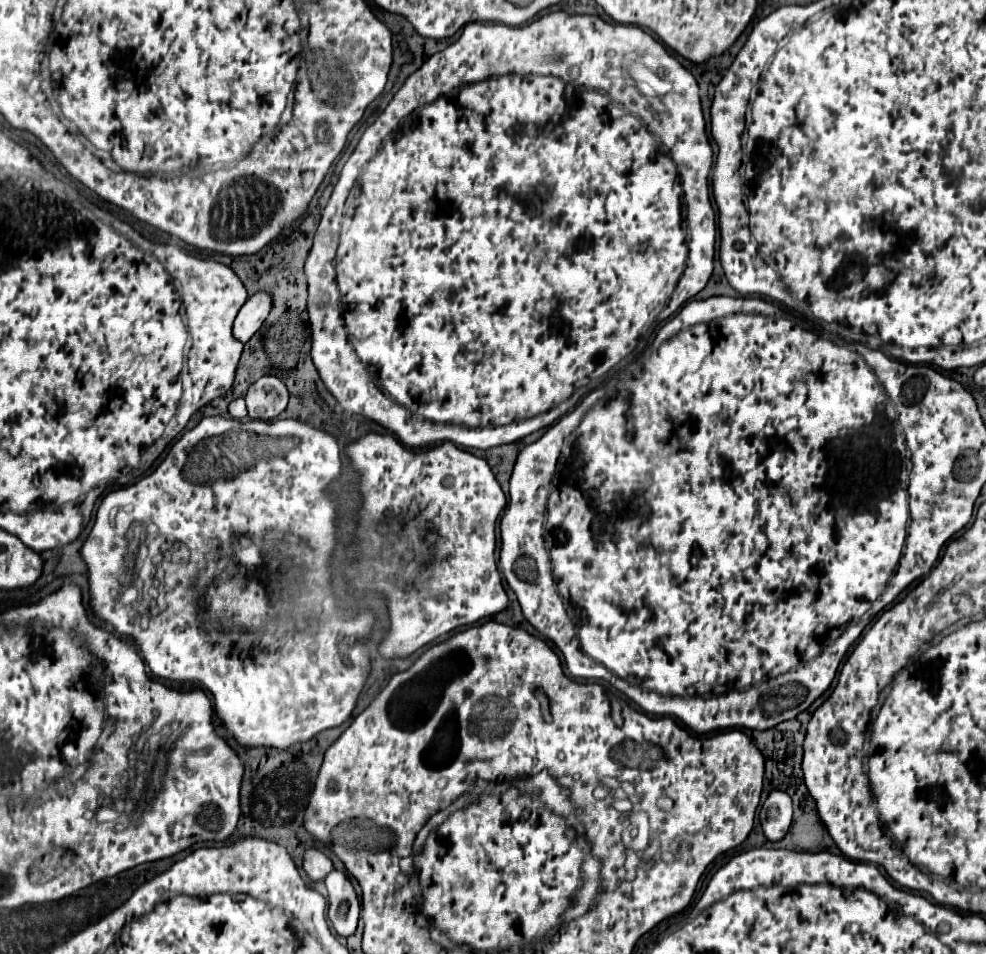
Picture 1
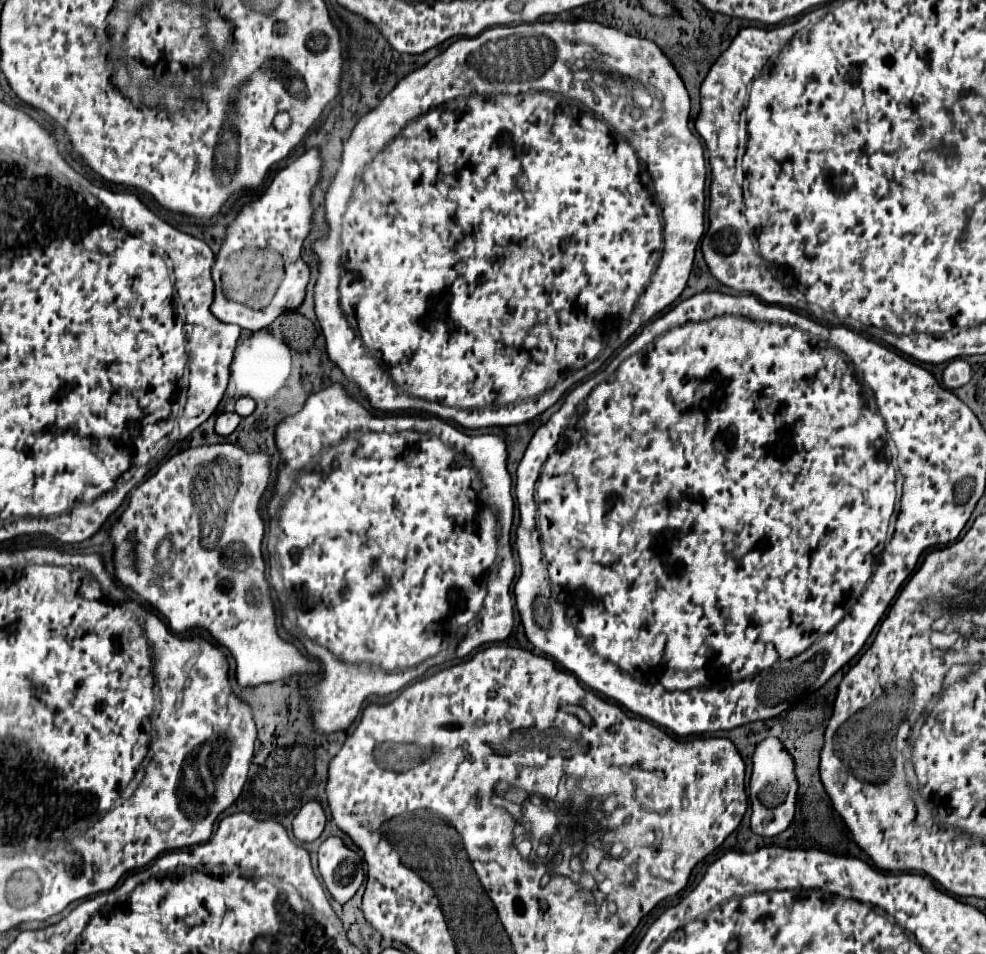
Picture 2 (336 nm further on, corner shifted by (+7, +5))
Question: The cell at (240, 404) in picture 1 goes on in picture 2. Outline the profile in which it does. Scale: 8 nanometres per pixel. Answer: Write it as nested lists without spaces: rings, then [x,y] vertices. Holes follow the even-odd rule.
[[[229,411],[219,413],[217,415],[217,421],[215,421],[215,431],[219,435],[223,435],[223,437],[225,435],[231,435],[235,431],[235,427],[239,425],[239,421],[241,421],[241,417],[237,413],[229,413]]]

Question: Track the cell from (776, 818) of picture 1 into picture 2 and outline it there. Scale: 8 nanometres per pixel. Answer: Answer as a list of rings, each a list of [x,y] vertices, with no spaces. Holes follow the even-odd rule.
[[[775,737],[761,741],[753,755],[753,775],[749,783],[749,799],[751,799],[751,829],[761,837],[775,837],[785,831],[795,815],[797,801],[797,779],[793,773],[793,759],[785,751],[783,743]]]

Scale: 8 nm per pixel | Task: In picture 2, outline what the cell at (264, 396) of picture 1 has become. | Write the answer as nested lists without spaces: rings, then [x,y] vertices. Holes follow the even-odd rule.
[[[241,397],[241,399],[237,399],[237,403],[235,403],[235,411],[241,415],[241,417],[247,417],[247,415],[251,415],[253,411],[255,411],[255,401],[251,401],[251,397]]]

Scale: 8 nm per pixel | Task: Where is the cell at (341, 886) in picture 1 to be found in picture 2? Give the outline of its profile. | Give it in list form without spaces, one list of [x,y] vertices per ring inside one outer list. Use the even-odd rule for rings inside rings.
[[[329,837],[319,847],[319,873],[331,897],[347,903],[363,883],[363,861],[339,837]]]

